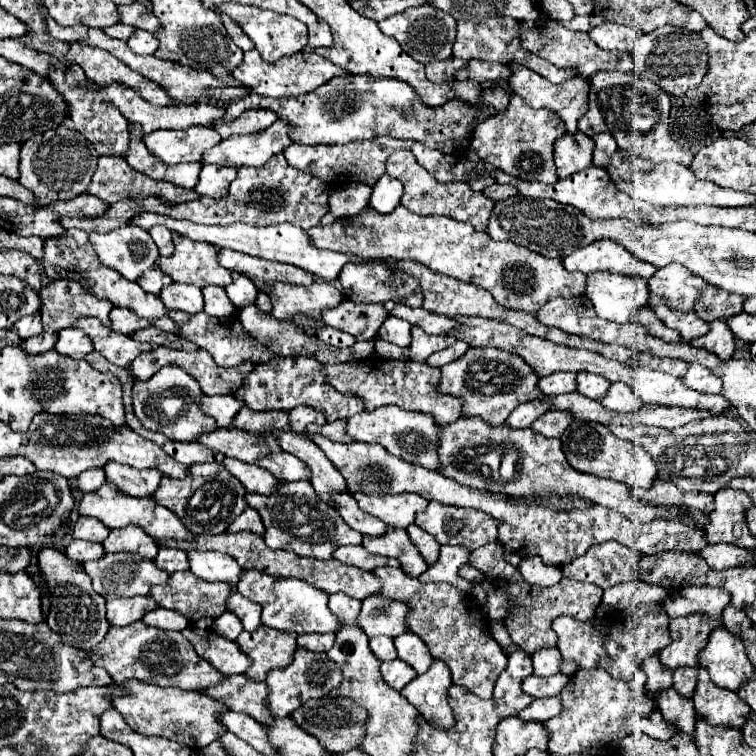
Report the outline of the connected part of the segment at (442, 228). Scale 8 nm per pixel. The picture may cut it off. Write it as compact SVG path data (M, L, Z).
M404 206L392 214L378 214L372 208L352 216L352 222L336 220L324 228L310 228L308 234L318 248L372 258L408 258L426 264L430 270L472 282L488 290L498 304L510 310L536 312L548 300L558 296L584 296L586 276L568 272L560 258L546 258L514 242L494 242L486 232L476 232L470 224L460 224L446 216L418 216Z

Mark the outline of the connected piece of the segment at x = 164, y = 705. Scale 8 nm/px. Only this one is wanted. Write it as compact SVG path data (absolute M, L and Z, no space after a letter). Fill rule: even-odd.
M126 680L124 684L110 684L112 688L124 688L126 694L112 696L112 706L124 714L124 720L140 734L148 736L164 736L168 740L178 740L182 744L188 744L190 748L198 750L208 746L216 740L216 732L224 728L216 720L216 712L226 712L226 708L220 708L216 700L210 696L204 696L202 692L184 692L178 688L160 688L152 686L140 680ZM172 724L180 728L180 736L172 736Z

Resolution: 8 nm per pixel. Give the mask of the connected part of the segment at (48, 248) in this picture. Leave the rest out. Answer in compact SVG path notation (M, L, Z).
M70 228L64 232L64 236L60 236L60 240L46 240L44 242L44 272L48 274L48 278L58 280L58 278L66 278L66 280L76 280L80 282L88 292L92 292L98 298L106 298L110 300L114 306L122 306L122 308L130 308L132 312L136 312L138 316L152 320L152 324L164 332L172 332L178 334L178 326L170 320L168 316L168 308L162 304L160 296L154 294L146 294L136 282L124 280L124 276L120 276L120 272L112 272L112 268L104 266L96 252L92 242L88 240L88 232L84 230L76 230Z

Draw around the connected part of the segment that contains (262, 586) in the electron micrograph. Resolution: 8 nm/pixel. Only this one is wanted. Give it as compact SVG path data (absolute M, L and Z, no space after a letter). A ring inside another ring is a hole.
M244 570L244 576L240 578L238 592L254 600L256 604L262 606L262 624L284 630L284 632L296 632L296 634L306 634L306 632L338 632L342 628L342 622L330 612L328 608L328 594L318 590L312 584L304 584L302 580L296 578L274 578L256 570Z

